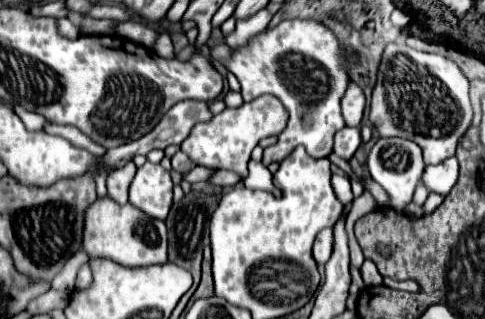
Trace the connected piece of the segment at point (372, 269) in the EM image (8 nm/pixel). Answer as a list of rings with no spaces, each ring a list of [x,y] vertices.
[[[366,261],[360,271],[362,271],[362,279],[364,279],[364,283],[366,283],[368,287],[372,287],[372,285],[382,285],[382,275],[378,273],[378,269],[376,269],[376,265],[374,265],[372,261]]]

